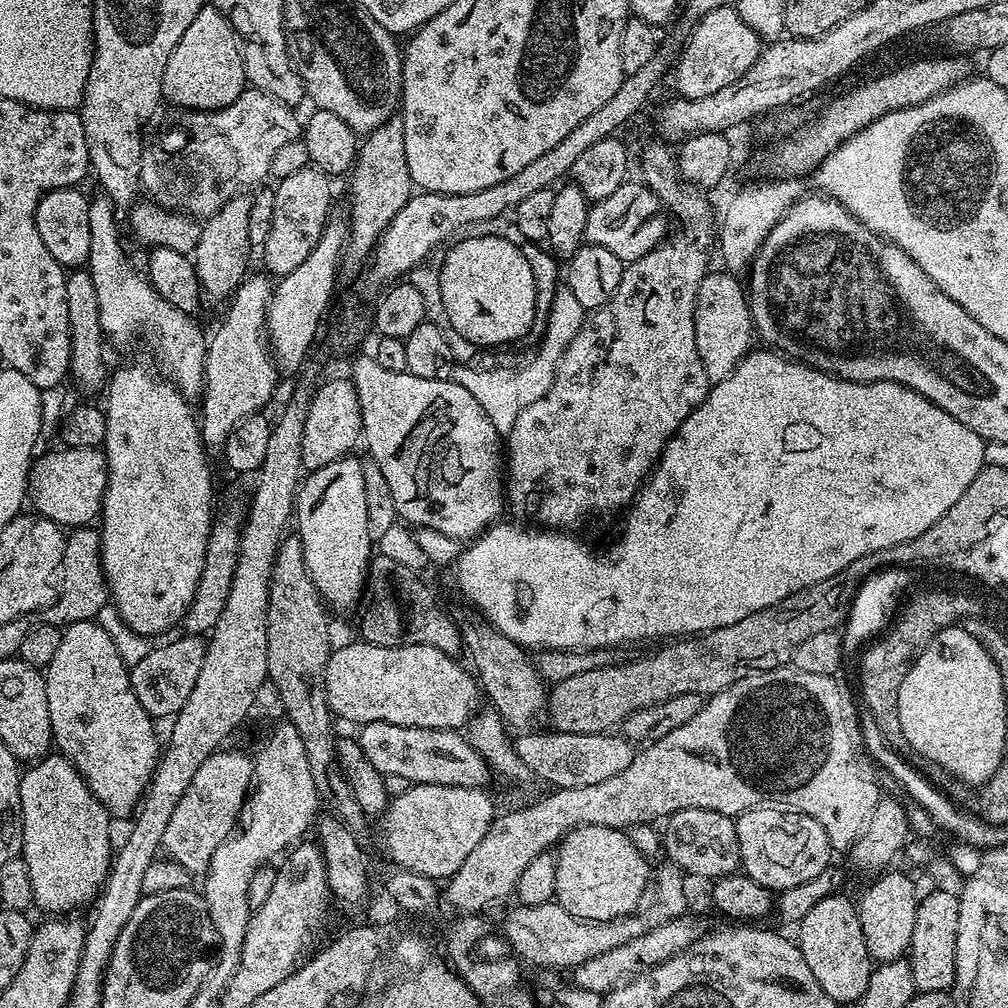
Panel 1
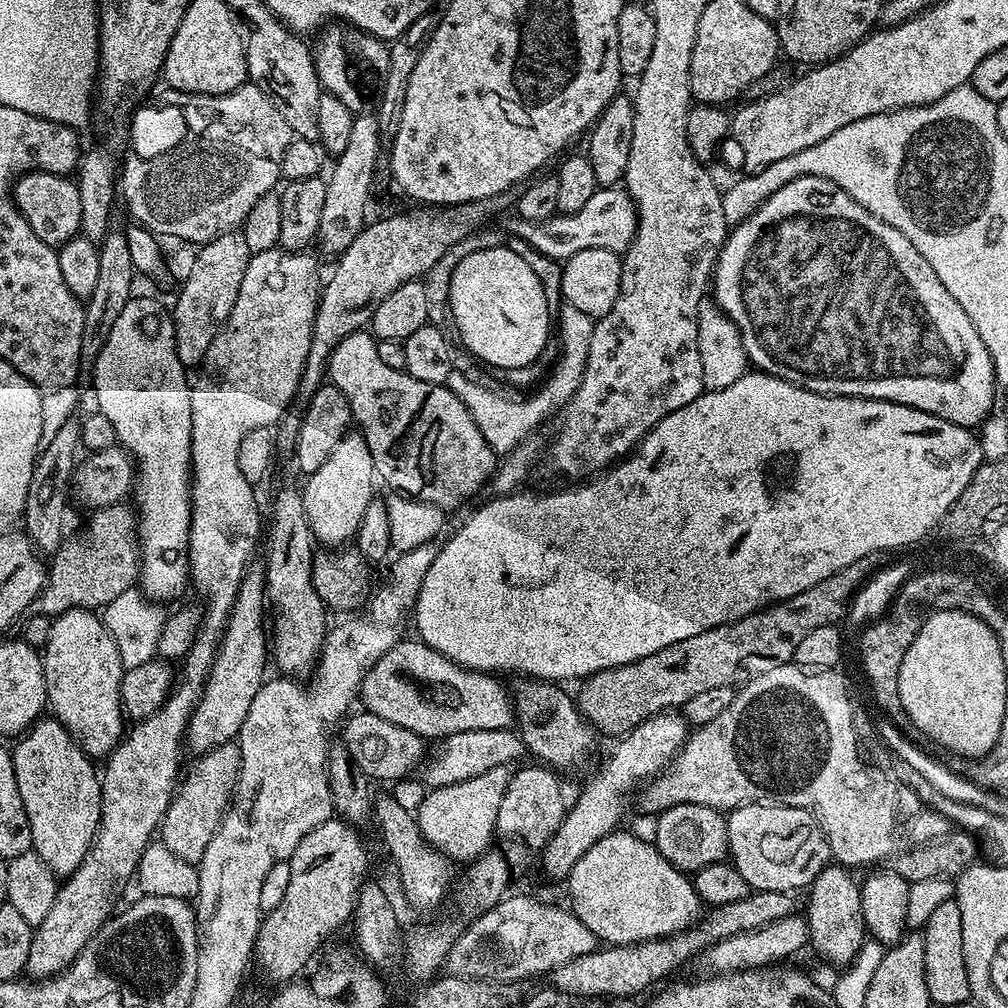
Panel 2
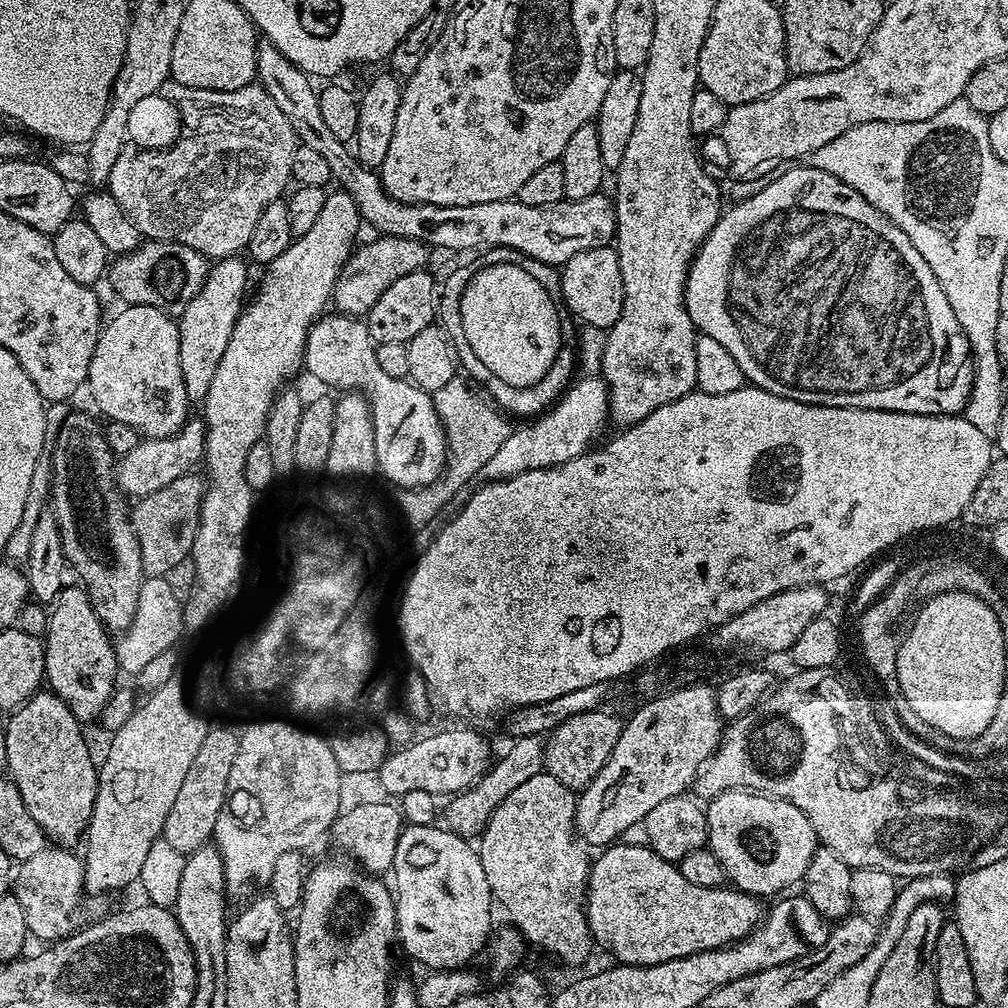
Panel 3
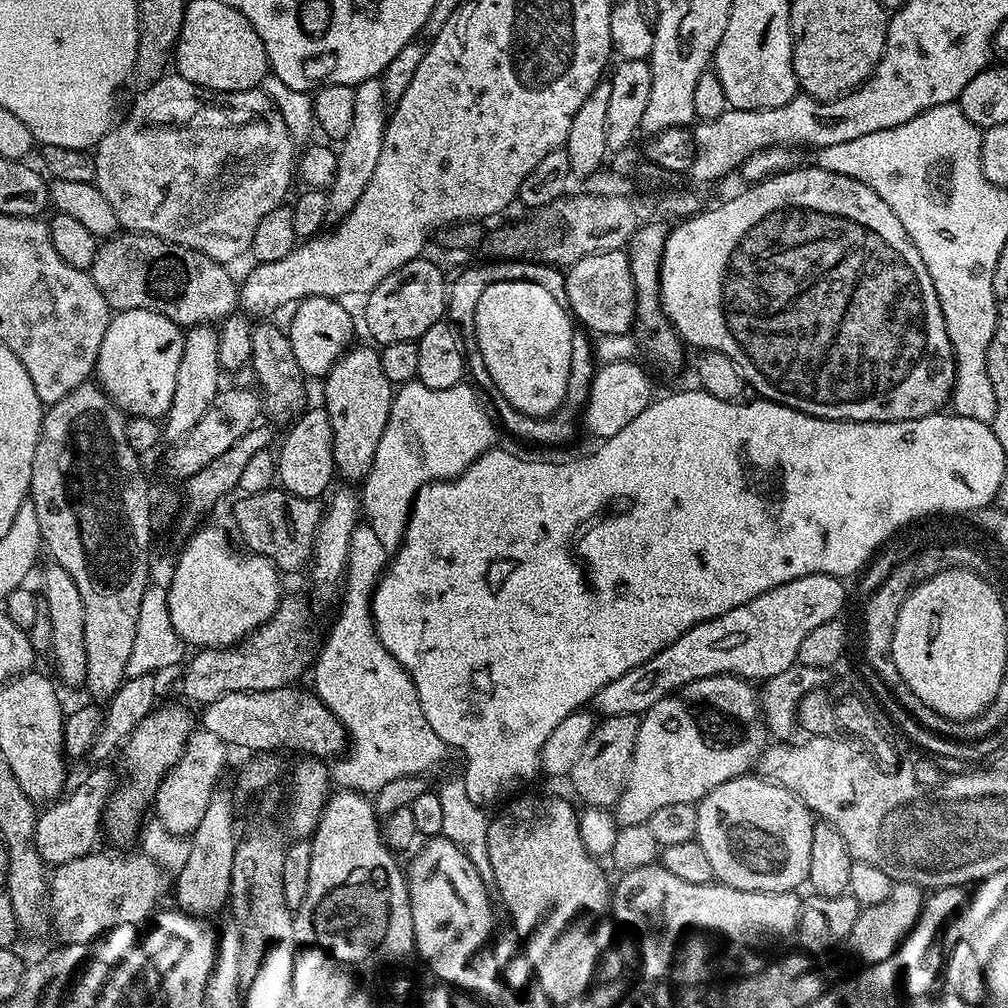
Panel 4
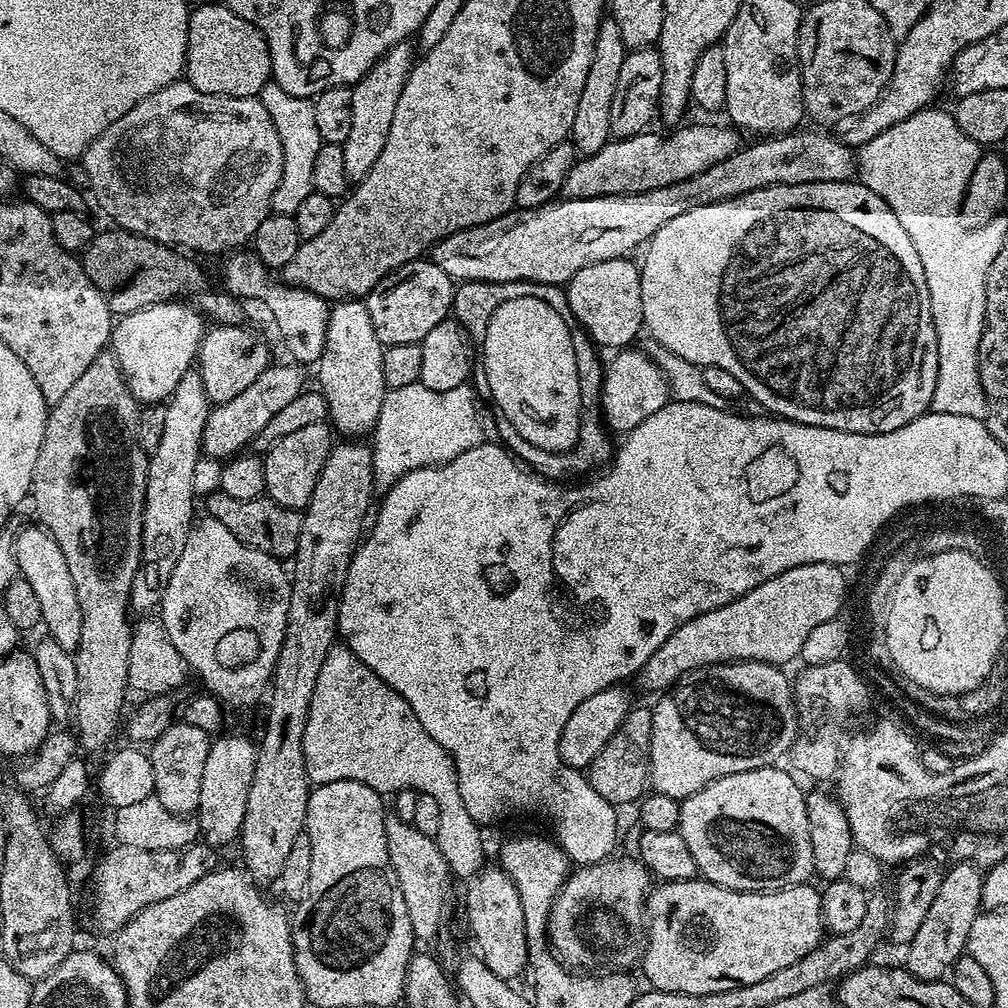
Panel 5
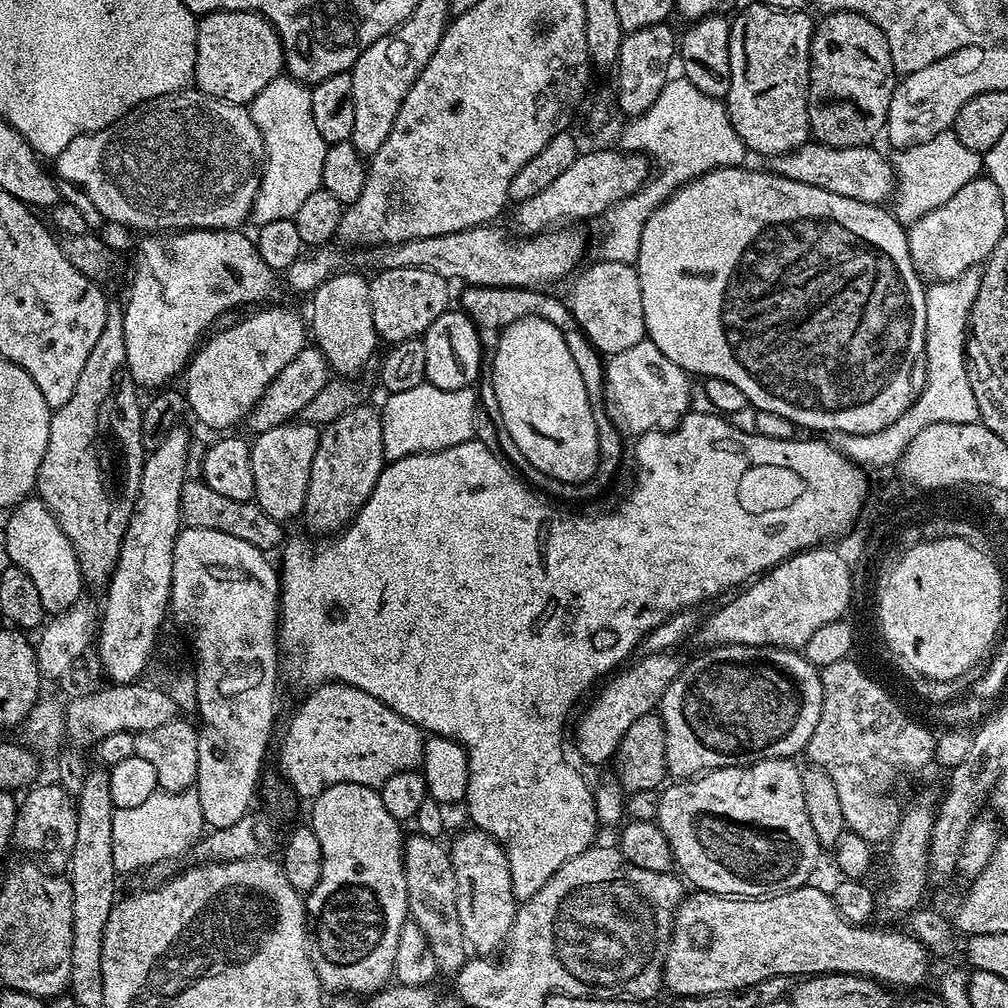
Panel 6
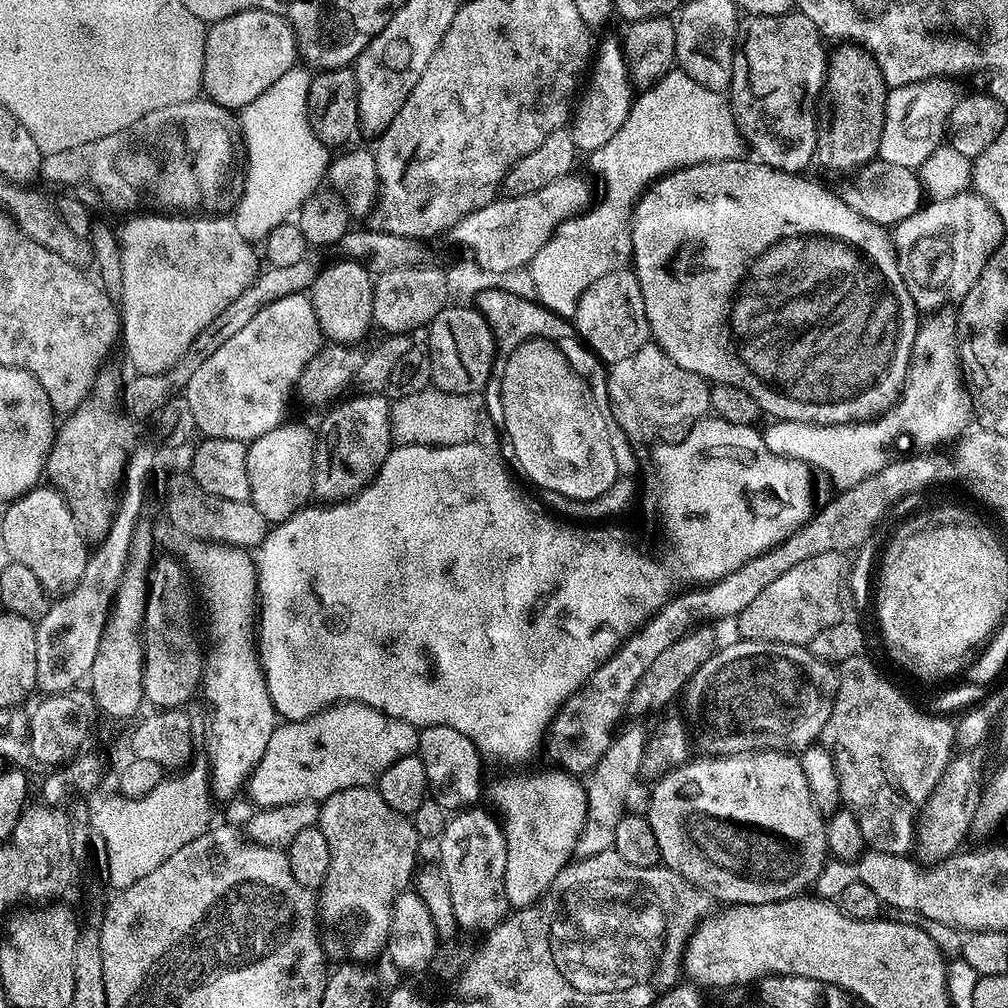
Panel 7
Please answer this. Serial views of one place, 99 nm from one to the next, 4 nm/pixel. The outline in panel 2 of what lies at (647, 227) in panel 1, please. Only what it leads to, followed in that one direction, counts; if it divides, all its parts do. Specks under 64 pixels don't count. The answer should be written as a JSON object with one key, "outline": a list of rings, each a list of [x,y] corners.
{"outline":[[[620,186],[597,187],[582,210],[557,214],[542,222],[519,218],[513,221],[512,232],[518,239],[525,240],[534,251],[557,262],[569,260],[578,254],[578,250],[610,250],[623,254],[636,237],[636,207],[628,191]]]}

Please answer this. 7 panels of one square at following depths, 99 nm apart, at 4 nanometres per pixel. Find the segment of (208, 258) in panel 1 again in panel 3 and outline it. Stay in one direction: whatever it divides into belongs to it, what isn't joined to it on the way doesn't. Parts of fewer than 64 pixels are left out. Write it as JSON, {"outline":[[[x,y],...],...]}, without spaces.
{"outline":[[[239,255],[217,259],[209,267],[208,276],[198,294],[190,298],[186,310],[178,318],[178,366],[182,366],[182,382],[189,401],[203,402],[206,398],[206,390],[210,390],[210,382],[214,379],[214,370],[218,370],[218,362],[222,362],[226,342],[230,342],[236,319],[246,303],[249,265],[240,259]]]}

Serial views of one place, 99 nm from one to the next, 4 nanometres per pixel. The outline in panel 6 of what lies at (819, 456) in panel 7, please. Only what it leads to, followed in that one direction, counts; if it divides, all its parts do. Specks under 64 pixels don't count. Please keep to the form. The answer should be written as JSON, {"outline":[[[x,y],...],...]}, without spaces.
{"outline":[[[979,267],[968,269],[956,280],[932,282],[926,288],[926,342],[924,343],[924,363],[922,365],[922,383],[916,401],[886,430],[874,434],[835,437],[834,443],[853,464],[872,470],[876,466],[899,461],[905,453],[908,443],[926,426],[938,422],[955,424],[975,424],[979,421],[980,411],[974,398],[970,365],[966,359],[966,333],[969,331],[968,314],[980,285]]]}

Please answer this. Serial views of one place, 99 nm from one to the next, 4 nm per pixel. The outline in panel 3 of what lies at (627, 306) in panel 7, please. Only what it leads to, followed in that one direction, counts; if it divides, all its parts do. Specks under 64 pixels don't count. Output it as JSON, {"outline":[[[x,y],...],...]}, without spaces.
{"outline":[[[615,247],[591,248],[574,254],[574,258],[562,265],[560,281],[562,290],[559,295],[564,299],[563,307],[568,307],[580,319],[581,325],[589,324],[607,330],[618,322],[624,302],[624,283]]]}

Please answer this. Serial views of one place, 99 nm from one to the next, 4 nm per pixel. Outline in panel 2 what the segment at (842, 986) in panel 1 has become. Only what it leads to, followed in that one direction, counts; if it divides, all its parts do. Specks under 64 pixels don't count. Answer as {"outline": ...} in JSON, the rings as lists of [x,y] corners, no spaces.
{"outline":[[[835,862],[829,863],[817,875],[810,886],[808,896],[808,939],[813,948],[828,964],[847,966],[858,954],[866,939],[866,929],[862,918],[862,898],[860,884],[852,881],[849,869]]]}

